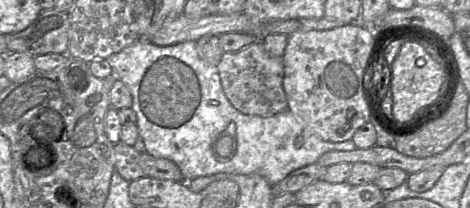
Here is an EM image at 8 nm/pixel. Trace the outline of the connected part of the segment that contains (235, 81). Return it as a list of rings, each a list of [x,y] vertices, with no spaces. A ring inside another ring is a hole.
[[[260,40],[235,52],[224,52],[217,68],[226,97],[243,114],[267,117],[287,109],[282,57],[266,51]]]

